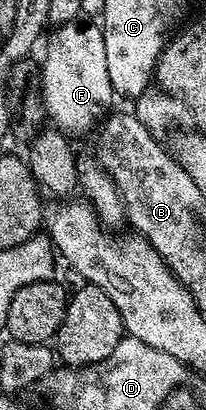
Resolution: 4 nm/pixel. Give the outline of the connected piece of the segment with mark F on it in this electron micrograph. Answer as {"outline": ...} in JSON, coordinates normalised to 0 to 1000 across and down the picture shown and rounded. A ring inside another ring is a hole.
{"outline":[[[408,54],[388,59],[301,59],[267,71],[252,90],[238,85],[233,120],[214,127],[204,144],[204,173],[194,178],[194,202],[214,220],[214,271],[228,290],[267,310],[335,334],[364,337],[383,322],[427,322],[471,310],[529,280],[549,261],[553,227],[534,200],[534,171],[515,166],[515,102],[505,100],[505,71],[481,56]]]}

